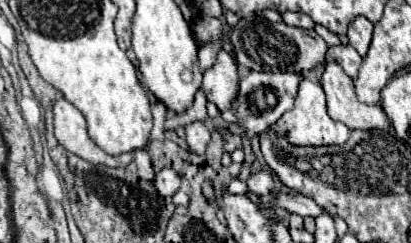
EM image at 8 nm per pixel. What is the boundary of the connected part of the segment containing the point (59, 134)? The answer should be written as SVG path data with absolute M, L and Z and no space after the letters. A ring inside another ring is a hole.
M57 97L53 103L53 125L59 145L63 145L69 153L79 155L89 163L107 163L107 167L125 167L127 163L133 161L133 153L111 157L103 149L99 149L87 135L87 121L83 113L69 101L65 101L65 97Z

